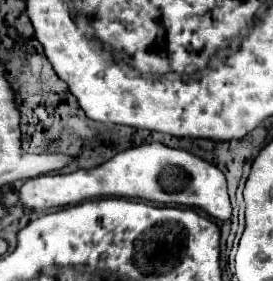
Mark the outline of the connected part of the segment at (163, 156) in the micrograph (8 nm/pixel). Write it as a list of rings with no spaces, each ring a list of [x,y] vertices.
[[[161,142],[127,148],[91,170],[75,170],[71,174],[53,174],[53,176],[45,174],[31,178],[19,190],[21,206],[31,210],[63,208],[63,206],[79,204],[83,200],[107,198],[107,196],[141,198],[159,204],[193,206],[205,210],[211,218],[217,220],[231,218],[231,200],[227,194],[225,174],[217,166],[205,162],[203,158],[181,148],[169,148]]]

